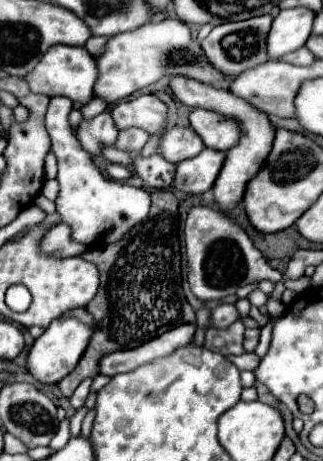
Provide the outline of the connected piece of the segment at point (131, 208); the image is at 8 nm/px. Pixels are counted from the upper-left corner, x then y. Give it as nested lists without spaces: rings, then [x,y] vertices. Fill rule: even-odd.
[[[53,97],[49,109],[45,113],[45,127],[53,143],[53,153],[57,157],[57,183],[59,197],[55,201],[57,213],[63,223],[67,223],[73,231],[73,239],[79,243],[87,243],[89,247],[105,247],[109,243],[119,241],[129,229],[141,223],[149,213],[149,193],[141,187],[133,187],[121,181],[107,181],[101,171],[93,165],[91,157],[81,149],[77,137],[73,137],[69,125],[69,113],[73,109],[73,101],[67,97]]]

